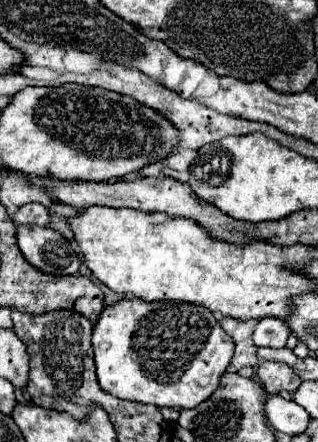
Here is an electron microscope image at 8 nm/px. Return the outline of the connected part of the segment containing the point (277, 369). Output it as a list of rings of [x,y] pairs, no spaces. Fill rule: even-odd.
[[[269,360],[261,362],[257,366],[257,376],[267,394],[279,394],[281,390],[293,394],[301,384],[301,378],[297,378],[293,370],[281,362],[269,362]]]

